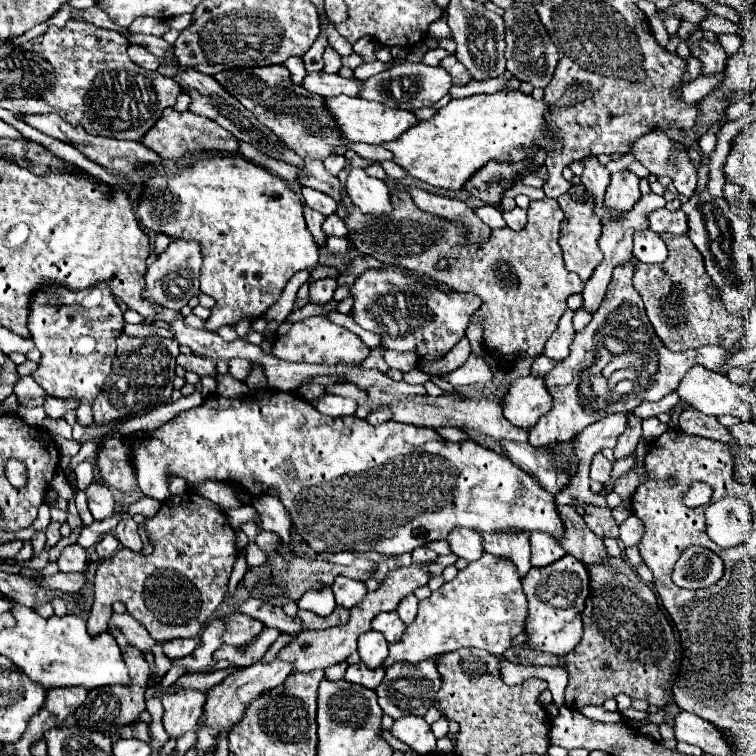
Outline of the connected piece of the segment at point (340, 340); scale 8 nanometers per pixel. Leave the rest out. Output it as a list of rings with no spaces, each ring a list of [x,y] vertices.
[[[311,316],[301,322],[295,322],[285,336],[277,336],[273,344],[273,354],[283,360],[339,364],[339,362],[363,362],[369,354],[369,348],[357,334],[331,322],[327,316]]]

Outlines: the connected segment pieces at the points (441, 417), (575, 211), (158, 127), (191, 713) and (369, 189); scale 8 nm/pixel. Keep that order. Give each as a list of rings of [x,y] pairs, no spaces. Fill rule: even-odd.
[[[429,394],[423,396],[407,396],[407,400],[401,400],[397,404],[387,404],[387,408],[393,410],[393,420],[407,422],[413,426],[431,426],[431,428],[461,428],[461,430],[479,430],[485,436],[491,436],[495,442],[501,440],[513,440],[513,442],[527,442],[527,432],[523,428],[517,428],[509,424],[501,412],[501,406],[493,400],[455,400],[449,394],[443,394],[439,398],[433,398]]]
[[[579,184],[579,186],[571,186],[565,192],[565,196],[557,198],[557,202],[559,202],[561,210],[565,212],[565,220],[561,224],[561,236],[559,236],[559,246],[563,250],[565,268],[569,268],[569,272],[579,274],[579,278],[585,282],[591,276],[591,272],[595,270],[595,266],[603,260],[603,254],[597,246],[597,240],[601,236],[601,222],[593,214],[593,198]]]
[[[165,108],[161,120],[145,132],[141,138],[141,144],[145,144],[149,150],[157,152],[163,160],[171,162],[181,162],[187,158],[187,154],[197,154],[197,152],[227,152],[227,154],[239,154],[239,142],[231,132],[225,132],[219,124],[213,124],[213,120],[205,116],[197,116],[193,112],[177,112],[173,108]]]
[[[181,688],[179,692],[173,694],[169,692],[155,694],[155,698],[159,698],[161,704],[165,706],[163,726],[169,736],[181,736],[197,728],[197,722],[205,706],[205,696],[207,692],[195,688]]]
[[[349,162],[345,164],[349,170],[347,178],[347,194],[351,202],[363,212],[363,214],[373,214],[373,218],[387,216],[391,212],[391,198],[389,190],[383,180],[371,178],[365,174],[365,170],[351,168]]]

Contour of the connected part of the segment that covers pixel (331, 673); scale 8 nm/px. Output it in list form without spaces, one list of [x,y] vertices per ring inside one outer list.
[[[344,661],[340,664],[327,668],[324,670],[325,678],[331,681],[343,679],[347,667],[348,667],[348,663]]]

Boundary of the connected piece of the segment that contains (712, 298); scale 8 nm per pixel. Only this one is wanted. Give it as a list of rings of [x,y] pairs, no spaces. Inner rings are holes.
[[[661,234],[661,240],[669,248],[667,260],[661,264],[637,266],[633,276],[655,334],[661,338],[665,348],[673,352],[693,350],[707,344],[721,346],[725,350],[735,348],[735,344],[745,336],[745,320],[741,320],[741,316],[733,316],[733,312],[725,312],[725,306],[717,296],[717,288],[713,288],[713,280],[709,280],[701,252],[693,248],[688,236]]]

